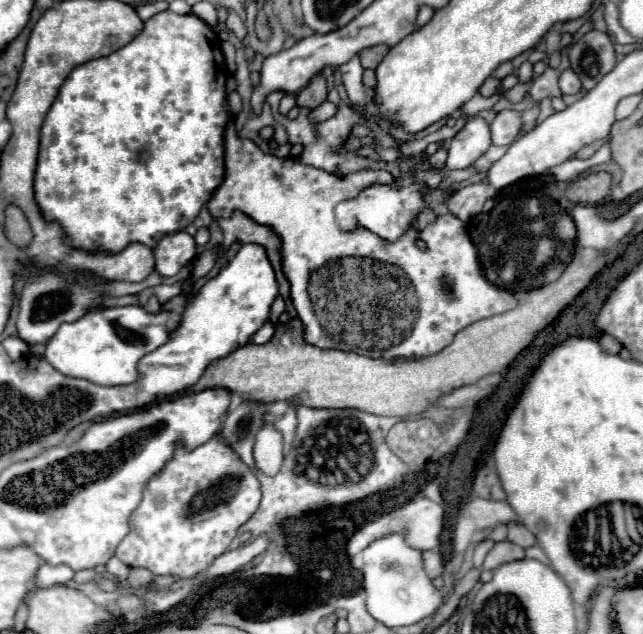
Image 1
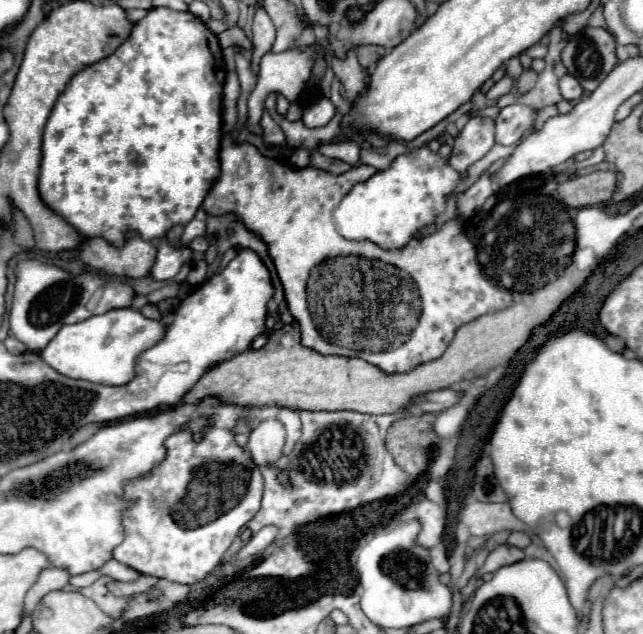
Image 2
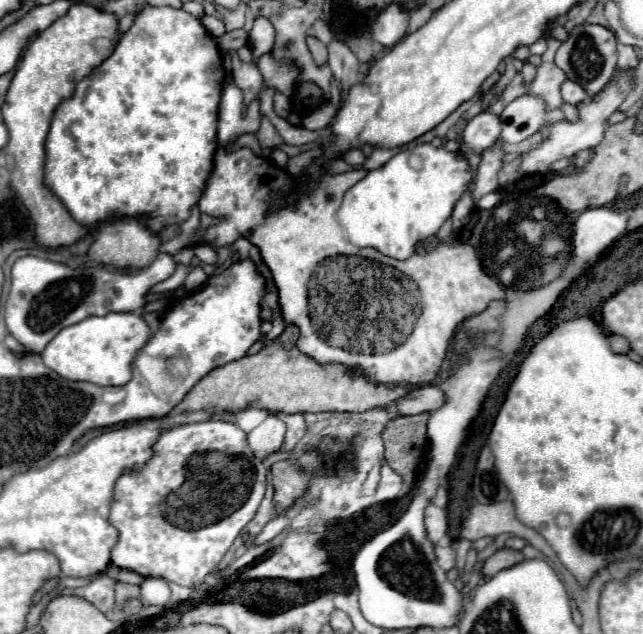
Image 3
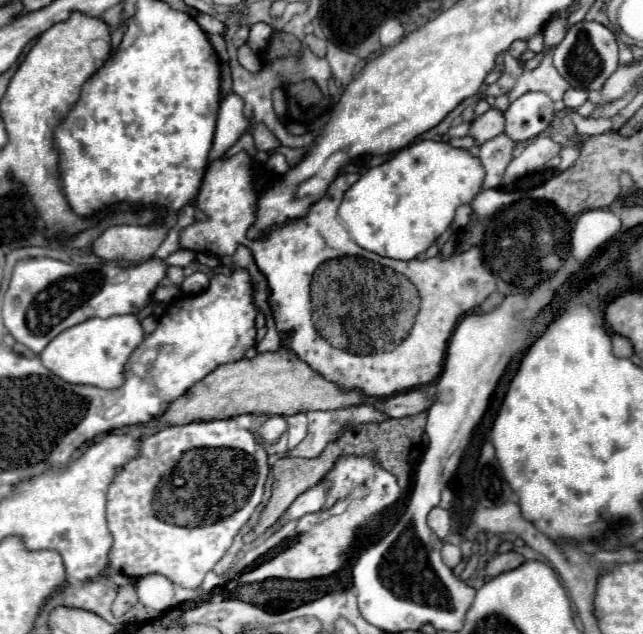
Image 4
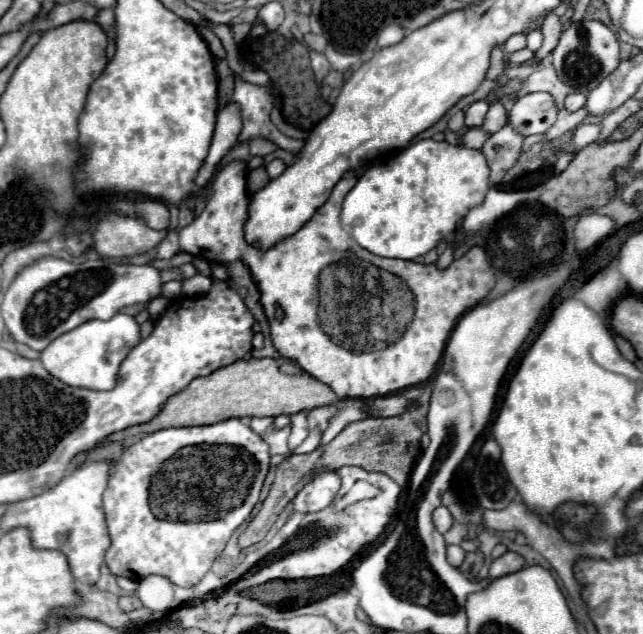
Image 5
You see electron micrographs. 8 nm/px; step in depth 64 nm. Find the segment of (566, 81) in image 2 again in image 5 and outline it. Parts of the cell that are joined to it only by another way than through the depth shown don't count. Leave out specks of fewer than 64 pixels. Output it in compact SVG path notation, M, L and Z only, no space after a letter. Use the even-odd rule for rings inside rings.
M578 92L578 94L570 94L570 96L566 98L564 108L566 108L568 112L576 112L576 110L580 110L584 104L586 104L586 96Z

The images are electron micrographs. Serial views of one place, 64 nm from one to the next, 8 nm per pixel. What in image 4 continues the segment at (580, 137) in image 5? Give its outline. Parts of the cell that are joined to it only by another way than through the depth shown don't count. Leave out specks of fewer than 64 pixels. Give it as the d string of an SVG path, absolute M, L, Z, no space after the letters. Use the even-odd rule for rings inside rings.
M572 112L570 114L570 120L574 122L578 134L582 138L590 138L590 136L598 136L602 132L608 132L612 122L610 118L604 118L604 120L594 120L594 118L582 118L578 112Z

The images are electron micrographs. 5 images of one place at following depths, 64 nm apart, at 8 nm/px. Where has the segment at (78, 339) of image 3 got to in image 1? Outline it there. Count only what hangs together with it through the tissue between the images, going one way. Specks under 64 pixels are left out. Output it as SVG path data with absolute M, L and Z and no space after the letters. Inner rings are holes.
M142 306L100 308L76 322L64 322L46 344L44 358L70 378L84 378L100 386L132 384L138 380L138 360L162 346L176 326L178 318L170 312L148 314Z

